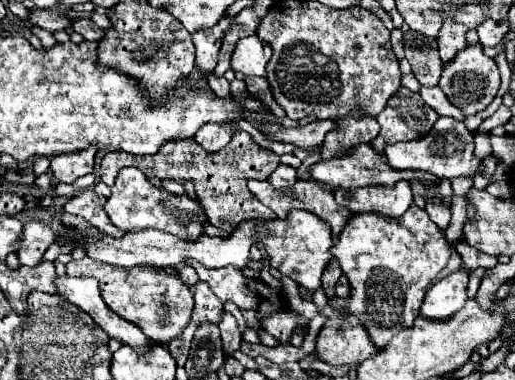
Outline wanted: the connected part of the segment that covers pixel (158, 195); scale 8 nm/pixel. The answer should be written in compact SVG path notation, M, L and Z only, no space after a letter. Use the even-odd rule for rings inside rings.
M123 168L117 174L117 180L111 188L111 196L105 202L105 212L111 218L111 222L121 228L123 232L137 232L155 228L161 232L175 234L181 240L195 240L203 234L203 220L207 220L201 204L193 202L187 194L175 196L167 190L155 188L141 170L137 168Z

